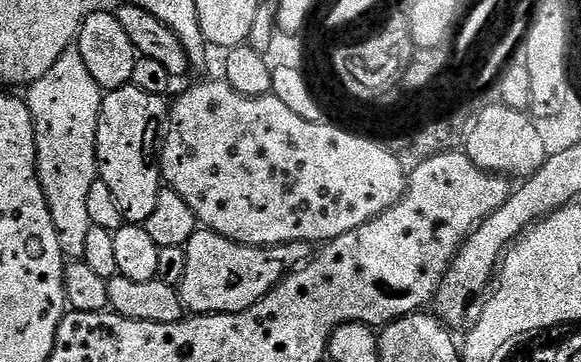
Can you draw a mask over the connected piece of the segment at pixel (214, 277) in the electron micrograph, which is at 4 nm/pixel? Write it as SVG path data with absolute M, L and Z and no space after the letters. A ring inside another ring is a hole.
M207 230L194 233L183 249L186 274L182 274L178 289L180 301L189 313L198 316L244 312L310 256L307 244L276 244L273 248L256 248L252 244L237 244L235 240Z

